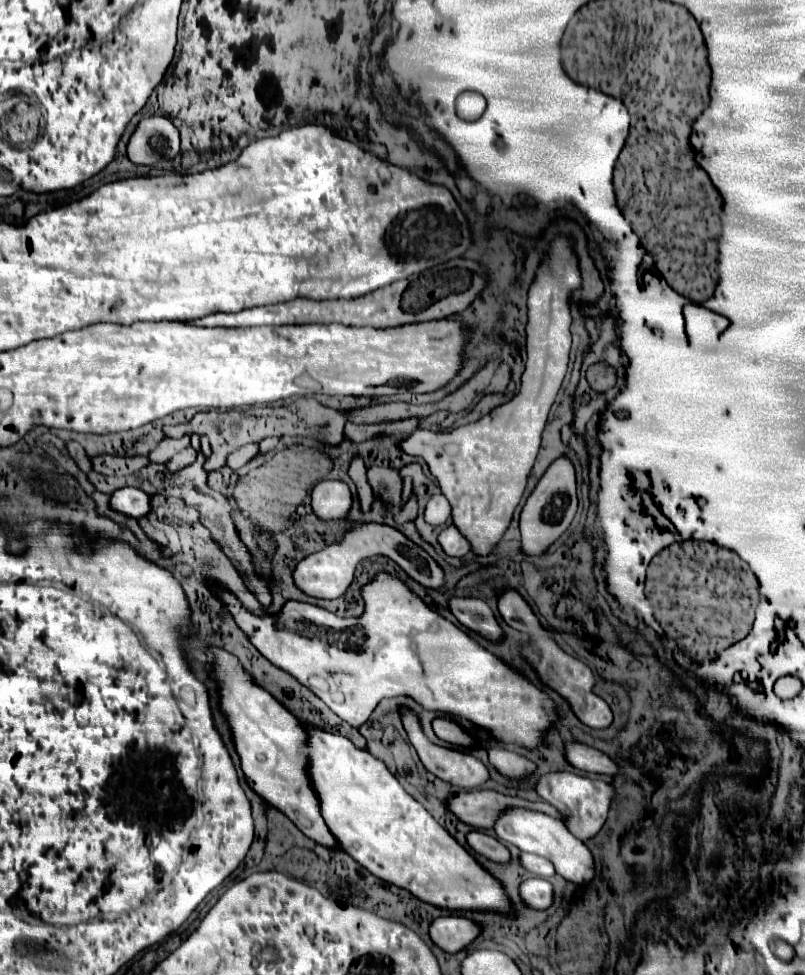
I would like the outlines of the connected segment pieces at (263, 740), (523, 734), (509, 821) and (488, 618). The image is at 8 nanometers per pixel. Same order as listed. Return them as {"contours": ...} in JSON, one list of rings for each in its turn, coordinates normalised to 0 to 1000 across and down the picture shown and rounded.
{"contours":[[[[261,667],[256,671],[256,679],[261,681],[263,691],[273,699],[273,724],[286,741],[298,784],[308,798],[308,804],[333,825],[353,833],[370,847],[370,851],[388,859],[393,866],[402,870],[420,870],[417,859],[412,859],[407,847],[400,843],[402,839],[398,835],[398,821],[390,812],[388,798],[383,794],[380,747],[328,706],[316,702],[313,695],[303,691],[298,679],[288,671],[278,667]]],[[[467,587],[465,593],[450,601],[452,628],[442,634],[417,634],[412,628],[395,622],[358,615],[343,632],[316,632],[283,607],[273,613],[281,626],[293,634],[296,642],[308,650],[311,658],[345,685],[363,691],[373,702],[385,706],[410,728],[427,741],[445,747],[452,743],[475,716],[509,714],[529,728],[554,734],[571,734],[589,745],[606,751],[609,757],[626,763],[639,763],[653,769],[671,769],[678,765],[683,749],[696,741],[693,722],[668,704],[663,704],[646,687],[636,685],[621,673],[601,667],[581,648],[554,636],[544,626],[529,619],[507,599],[487,587]]],[[[634,829],[616,841],[614,851],[621,862],[643,868],[648,874],[658,874],[658,876],[681,880],[688,886],[691,896],[696,896],[701,903],[711,905],[718,911],[728,909],[730,905],[735,905],[740,901],[740,884],[738,884],[738,878],[730,872],[730,868],[725,864],[720,864],[720,859],[716,859],[698,843],[693,843],[678,835],[648,831],[648,829]]],[[[557,613],[557,622],[561,630],[584,646],[599,650],[601,654],[619,656],[624,652],[624,646],[619,638],[614,636],[611,626],[599,619],[599,622],[586,622],[586,615],[581,613]]]]}

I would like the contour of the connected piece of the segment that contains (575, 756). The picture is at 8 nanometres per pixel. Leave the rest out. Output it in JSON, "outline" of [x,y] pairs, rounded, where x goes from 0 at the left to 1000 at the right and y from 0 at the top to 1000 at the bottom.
{"outline":[[[703,763],[703,777],[713,788],[725,792],[755,794],[755,796],[765,796],[773,792],[770,786],[758,775],[725,763]]]}

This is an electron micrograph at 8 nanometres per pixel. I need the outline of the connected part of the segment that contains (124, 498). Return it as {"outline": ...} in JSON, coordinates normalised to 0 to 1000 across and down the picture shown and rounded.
{"outline":[[[149,501],[137,513],[142,523],[149,523],[164,531],[176,531],[186,525],[186,509],[171,501]]]}

